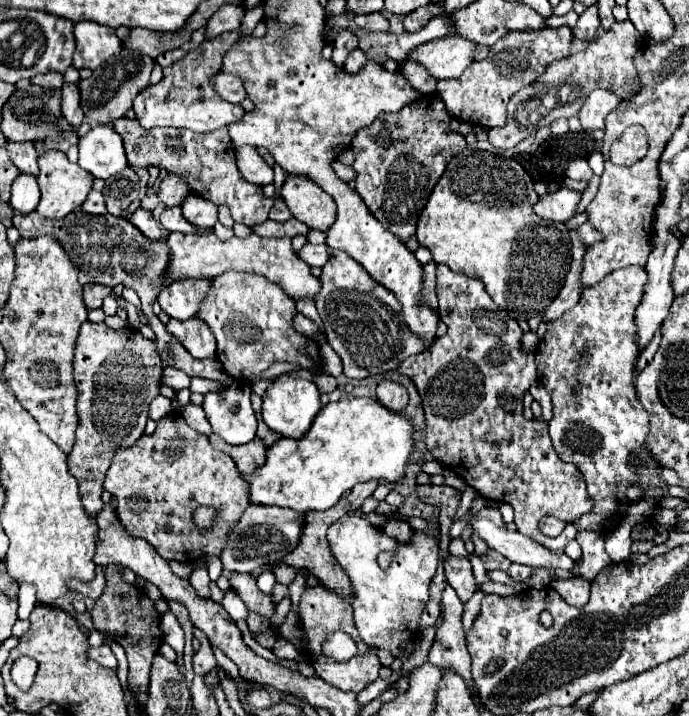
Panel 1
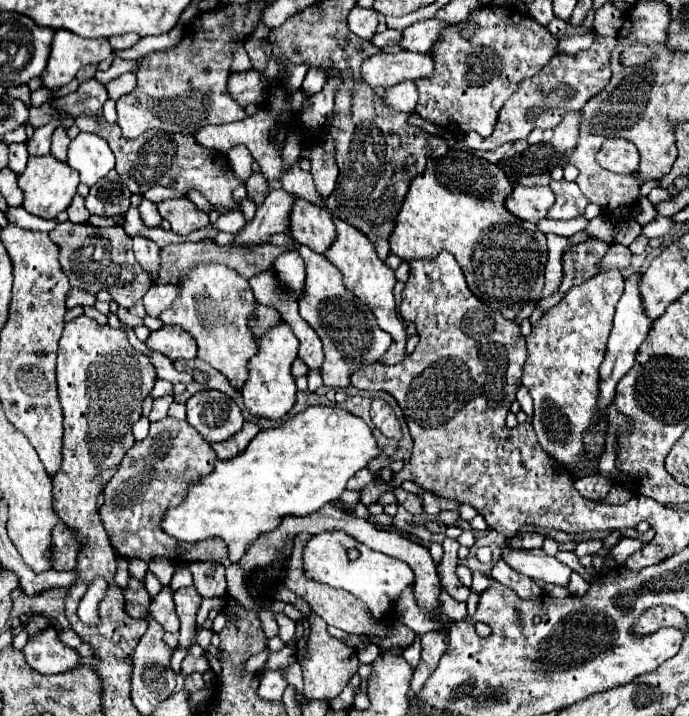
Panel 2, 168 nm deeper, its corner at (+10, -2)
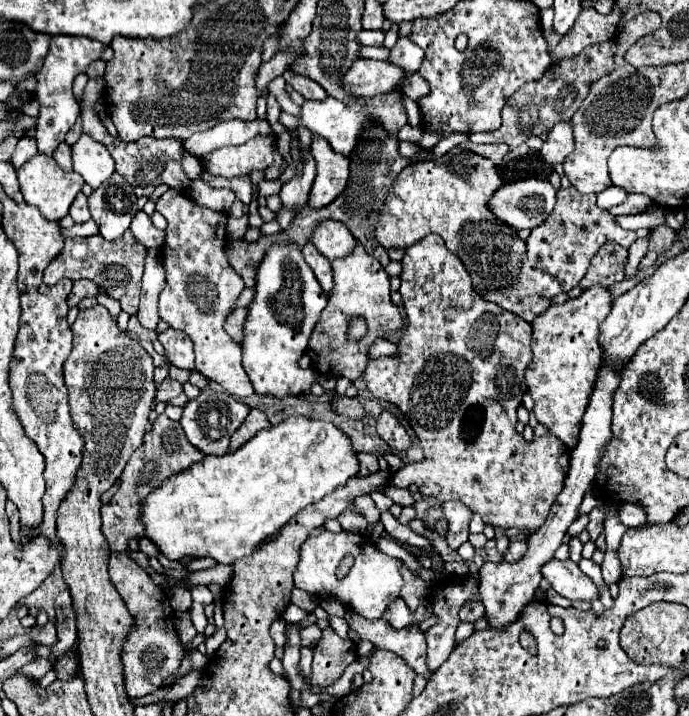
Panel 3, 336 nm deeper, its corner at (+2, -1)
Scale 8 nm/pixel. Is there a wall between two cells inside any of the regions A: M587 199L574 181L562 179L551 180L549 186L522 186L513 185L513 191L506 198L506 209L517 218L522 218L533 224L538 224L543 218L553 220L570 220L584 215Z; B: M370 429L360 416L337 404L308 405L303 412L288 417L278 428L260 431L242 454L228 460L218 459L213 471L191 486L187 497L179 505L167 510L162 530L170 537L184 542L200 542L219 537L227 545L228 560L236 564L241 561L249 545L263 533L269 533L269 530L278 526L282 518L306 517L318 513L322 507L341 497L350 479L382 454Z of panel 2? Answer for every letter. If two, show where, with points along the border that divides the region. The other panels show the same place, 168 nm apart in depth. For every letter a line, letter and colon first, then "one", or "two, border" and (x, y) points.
A: two, border (549, 186), (554, 194), (554, 203), (547, 211), (547, 216)
B: one

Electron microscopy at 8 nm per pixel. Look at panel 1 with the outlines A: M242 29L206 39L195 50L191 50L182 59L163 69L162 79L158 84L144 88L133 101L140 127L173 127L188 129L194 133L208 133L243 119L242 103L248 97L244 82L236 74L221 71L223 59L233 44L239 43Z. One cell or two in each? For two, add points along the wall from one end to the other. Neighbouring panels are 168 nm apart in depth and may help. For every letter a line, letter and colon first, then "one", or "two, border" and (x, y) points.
A: two, border (221, 71), (212, 78), (212, 85), (215, 91), (228, 101), (241, 105)

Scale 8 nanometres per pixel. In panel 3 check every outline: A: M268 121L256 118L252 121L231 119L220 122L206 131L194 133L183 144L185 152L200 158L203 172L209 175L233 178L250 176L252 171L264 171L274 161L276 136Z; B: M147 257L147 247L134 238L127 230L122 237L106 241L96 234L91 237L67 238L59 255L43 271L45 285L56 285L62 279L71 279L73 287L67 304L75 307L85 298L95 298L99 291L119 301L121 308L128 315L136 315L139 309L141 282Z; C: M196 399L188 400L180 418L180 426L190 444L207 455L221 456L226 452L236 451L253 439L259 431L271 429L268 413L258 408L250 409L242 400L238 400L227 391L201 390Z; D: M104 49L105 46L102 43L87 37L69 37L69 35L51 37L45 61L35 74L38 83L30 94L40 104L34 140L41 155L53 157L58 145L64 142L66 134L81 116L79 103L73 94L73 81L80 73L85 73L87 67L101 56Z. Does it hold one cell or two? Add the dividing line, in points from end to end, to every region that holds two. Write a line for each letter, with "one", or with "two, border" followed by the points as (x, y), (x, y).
A: two, border (272, 133), (254, 136), (241, 144), (221, 146), (200, 158)
B: two, border (73, 282), (80, 278), (87, 278), (100, 290)
C: two, border (251, 409), (245, 419), (232, 433), (228, 445), (229, 451)
D: one

